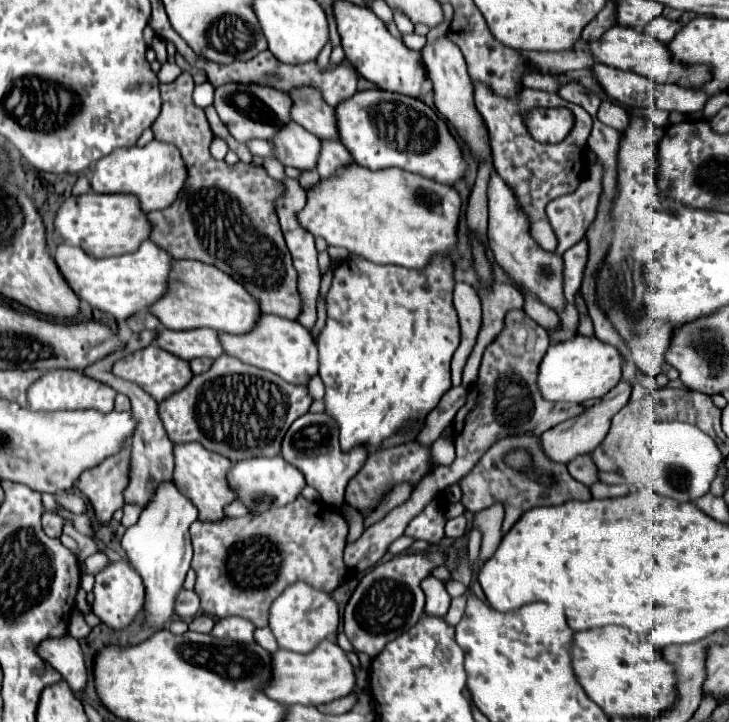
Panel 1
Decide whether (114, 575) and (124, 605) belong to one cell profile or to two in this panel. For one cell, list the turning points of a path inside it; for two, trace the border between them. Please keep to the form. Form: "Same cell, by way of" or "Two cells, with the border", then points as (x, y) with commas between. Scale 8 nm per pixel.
Same cell, by way of (122, 583)

